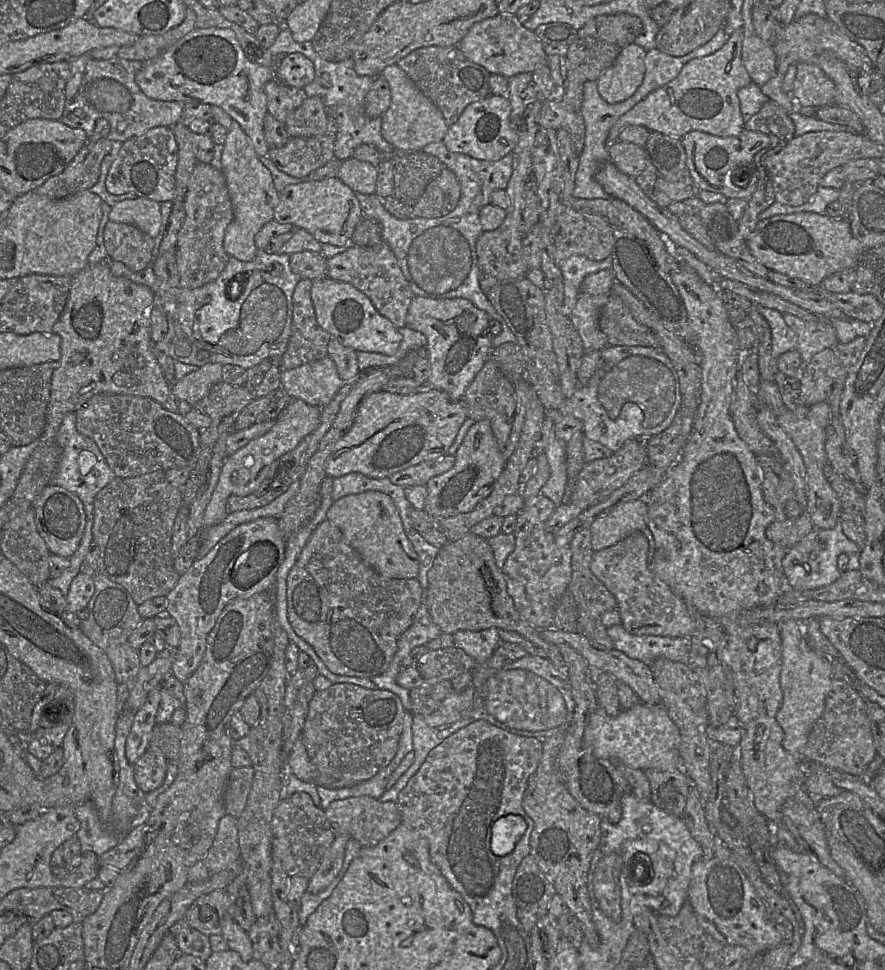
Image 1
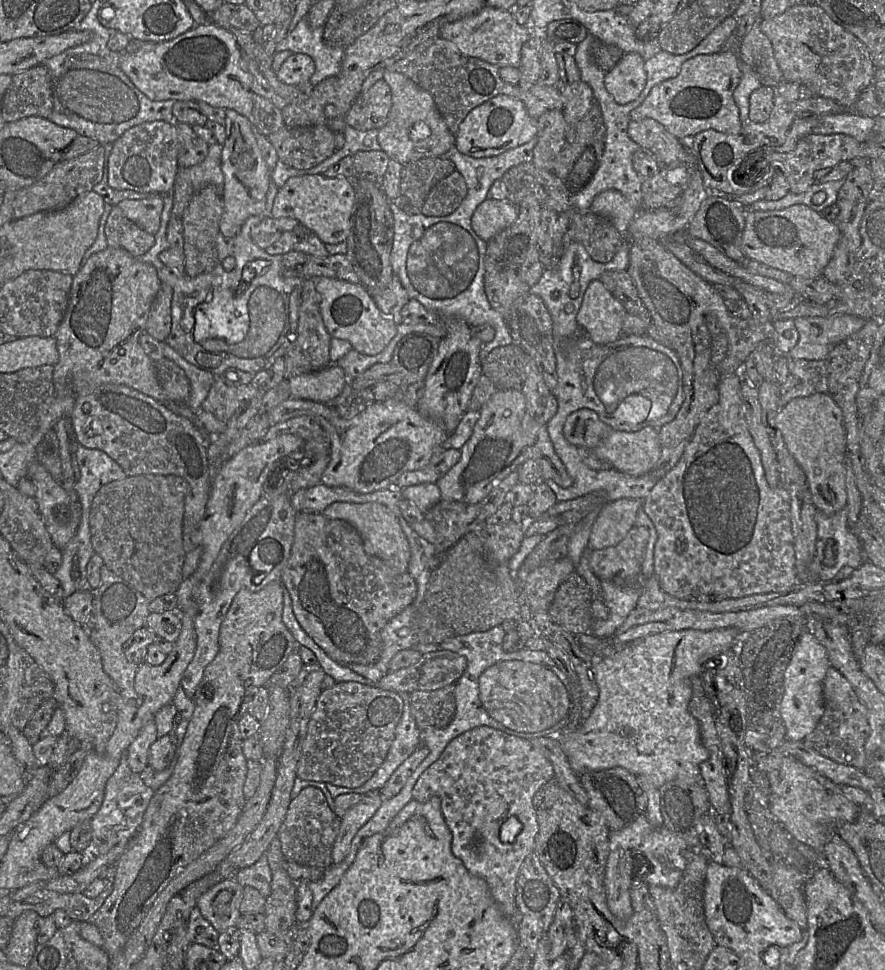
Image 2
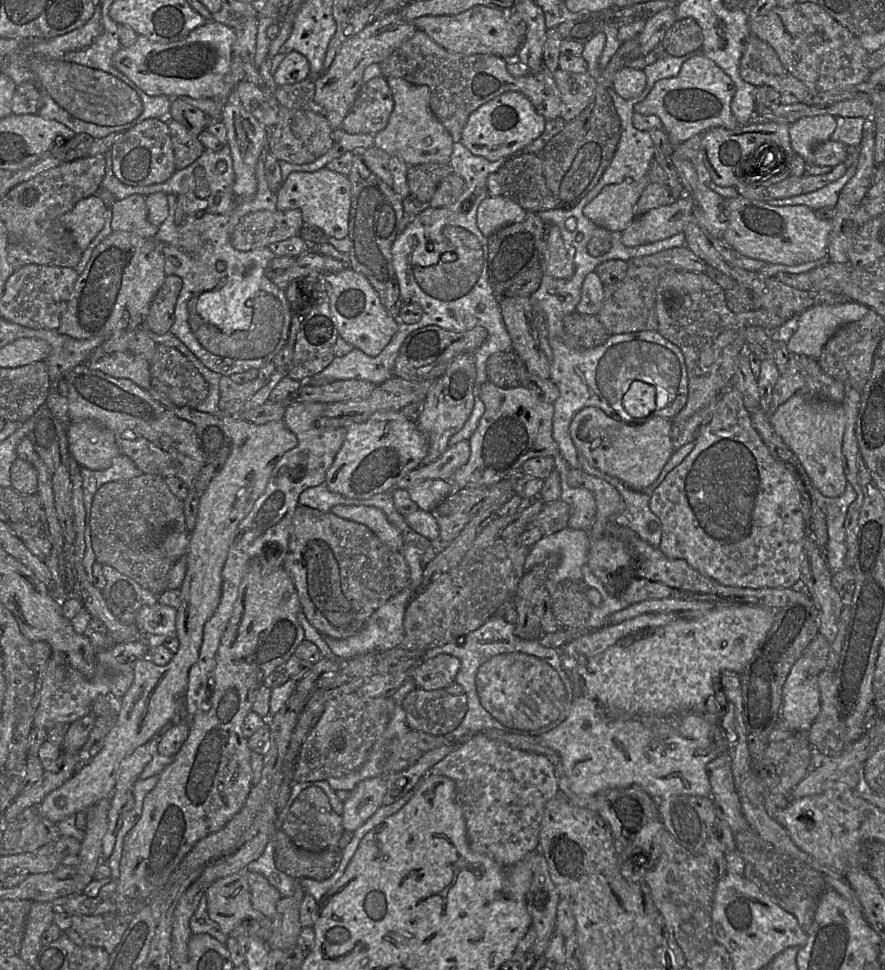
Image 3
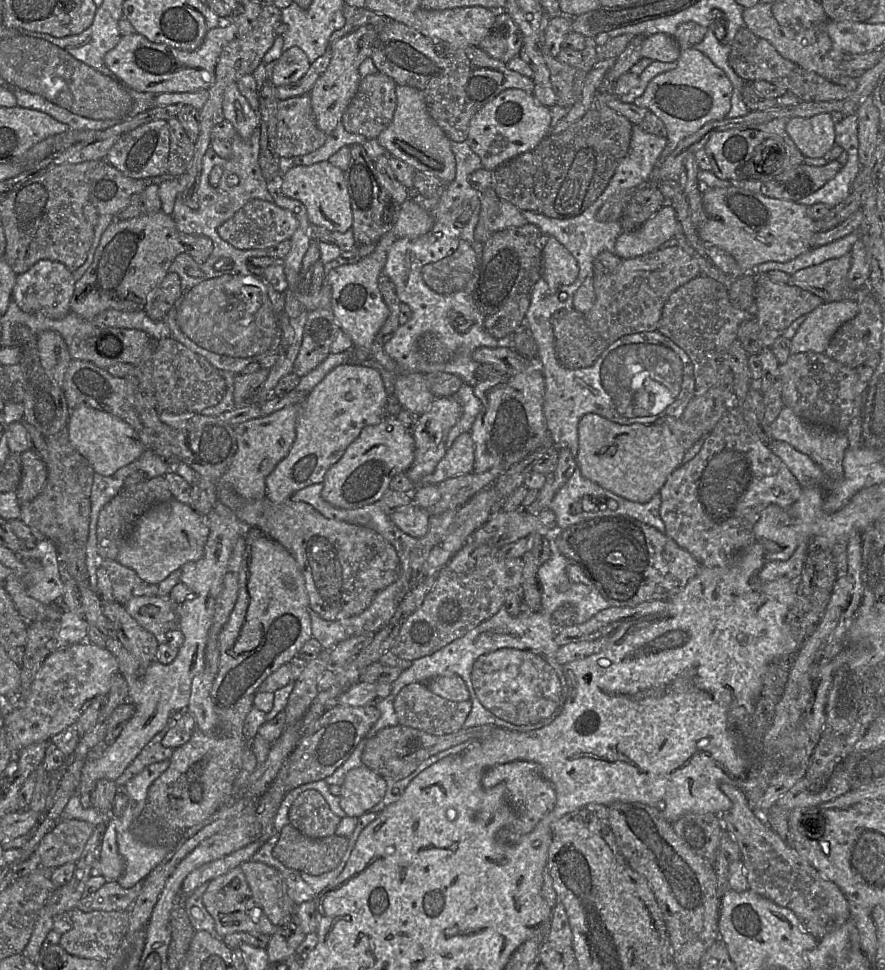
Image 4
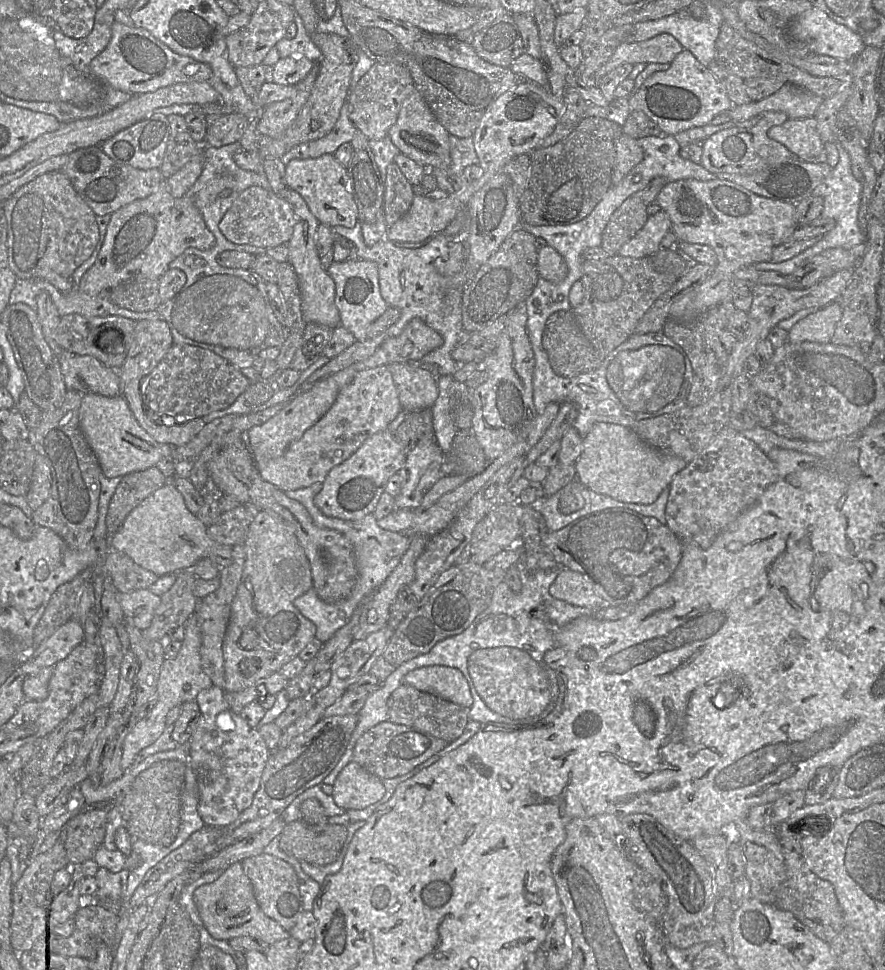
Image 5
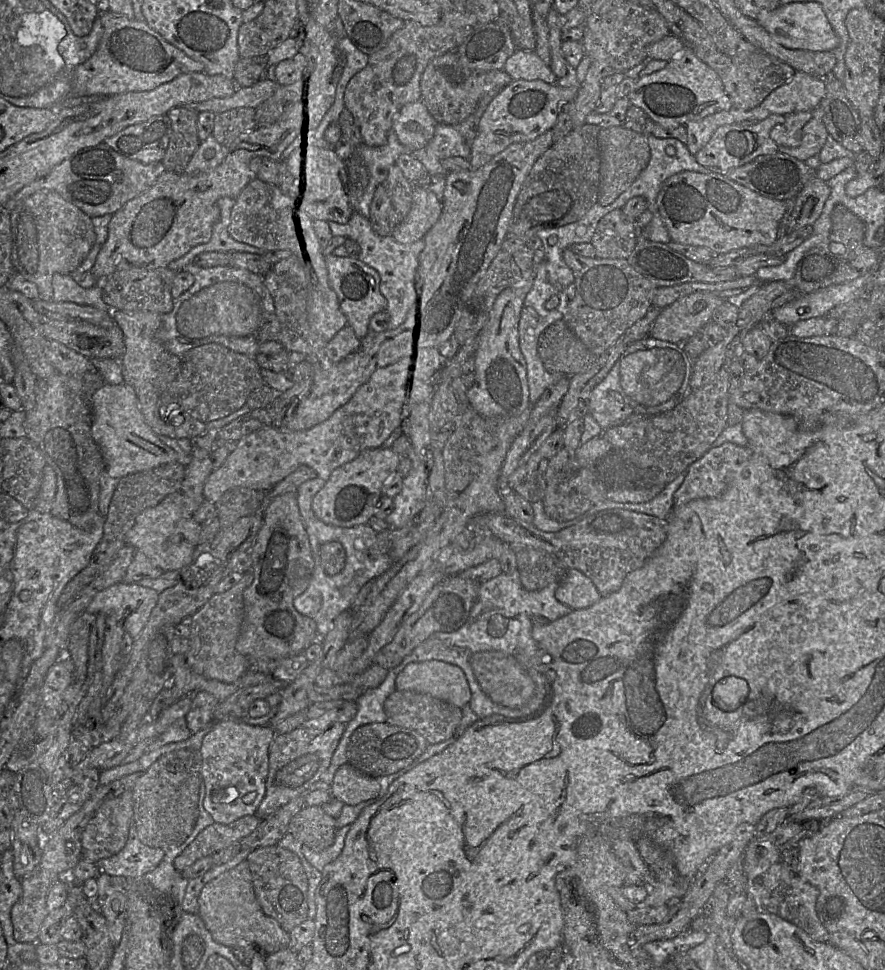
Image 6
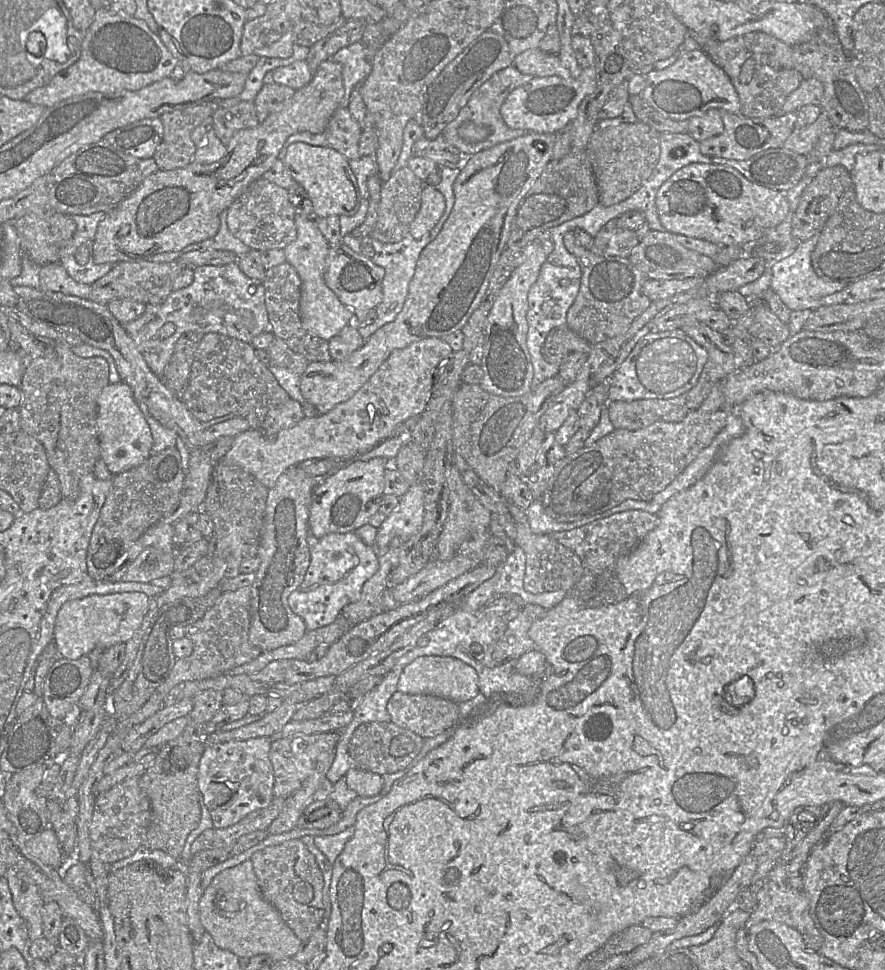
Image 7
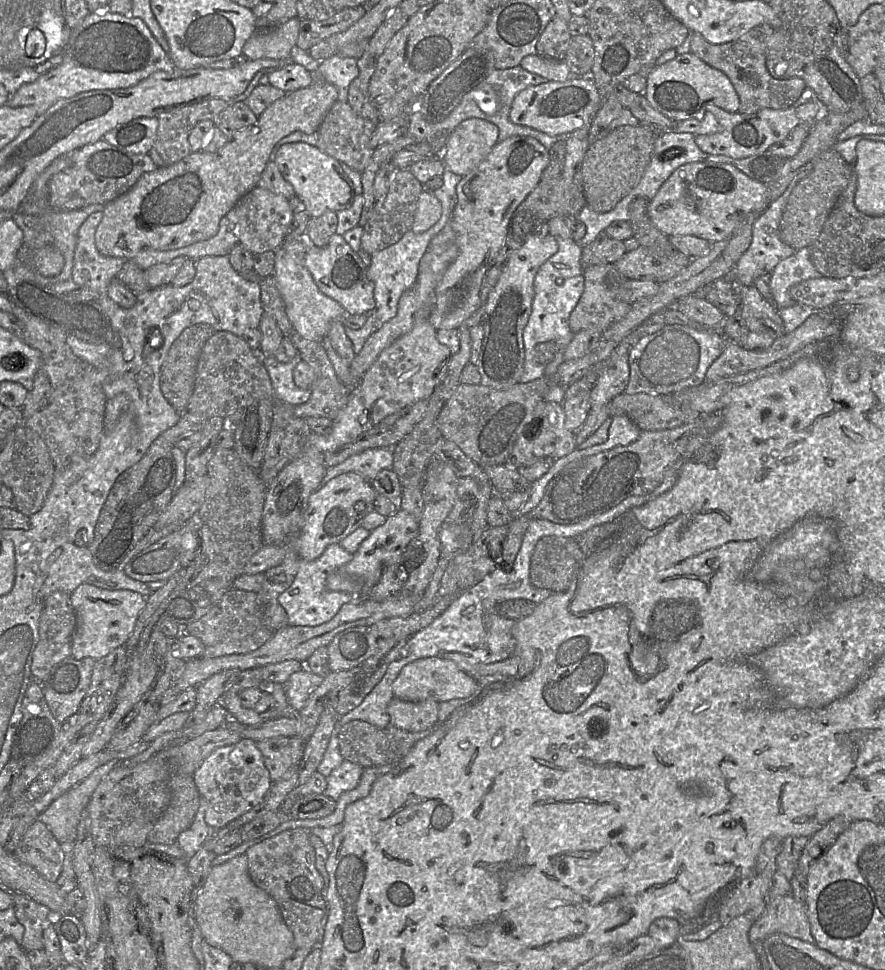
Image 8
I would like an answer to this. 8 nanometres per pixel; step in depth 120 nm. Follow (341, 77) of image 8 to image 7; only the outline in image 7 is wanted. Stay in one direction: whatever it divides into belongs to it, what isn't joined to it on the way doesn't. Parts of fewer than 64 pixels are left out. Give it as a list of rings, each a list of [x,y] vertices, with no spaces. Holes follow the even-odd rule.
[[[361,42],[340,49],[330,59],[342,66],[344,96],[340,102],[340,107],[347,108],[350,100],[349,94],[359,82],[364,81],[369,76],[372,62],[368,62],[365,45]]]

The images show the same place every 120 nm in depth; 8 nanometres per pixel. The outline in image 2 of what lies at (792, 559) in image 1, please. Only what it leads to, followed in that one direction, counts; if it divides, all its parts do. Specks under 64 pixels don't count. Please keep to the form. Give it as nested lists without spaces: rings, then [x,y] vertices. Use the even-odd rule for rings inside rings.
[[[847,505],[835,514],[818,512],[817,540],[825,542],[822,569],[818,581],[831,581],[844,566],[858,568],[864,562],[859,538],[849,527]]]

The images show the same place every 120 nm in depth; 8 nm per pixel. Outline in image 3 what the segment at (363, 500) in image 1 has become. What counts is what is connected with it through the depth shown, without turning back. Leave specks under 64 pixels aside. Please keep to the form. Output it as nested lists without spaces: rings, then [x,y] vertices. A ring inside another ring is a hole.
[[[337,505],[334,506],[330,512],[336,517],[366,526],[385,545],[402,554],[402,535],[397,528],[390,524],[380,509],[363,505]]]

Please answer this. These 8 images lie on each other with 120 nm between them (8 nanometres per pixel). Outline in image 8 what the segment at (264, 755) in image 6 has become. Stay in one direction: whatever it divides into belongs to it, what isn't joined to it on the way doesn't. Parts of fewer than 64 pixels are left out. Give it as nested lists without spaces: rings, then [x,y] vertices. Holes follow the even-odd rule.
[[[247,738],[213,751],[193,778],[200,795],[207,801],[205,822],[212,829],[225,827],[260,804],[273,783],[256,742]]]

